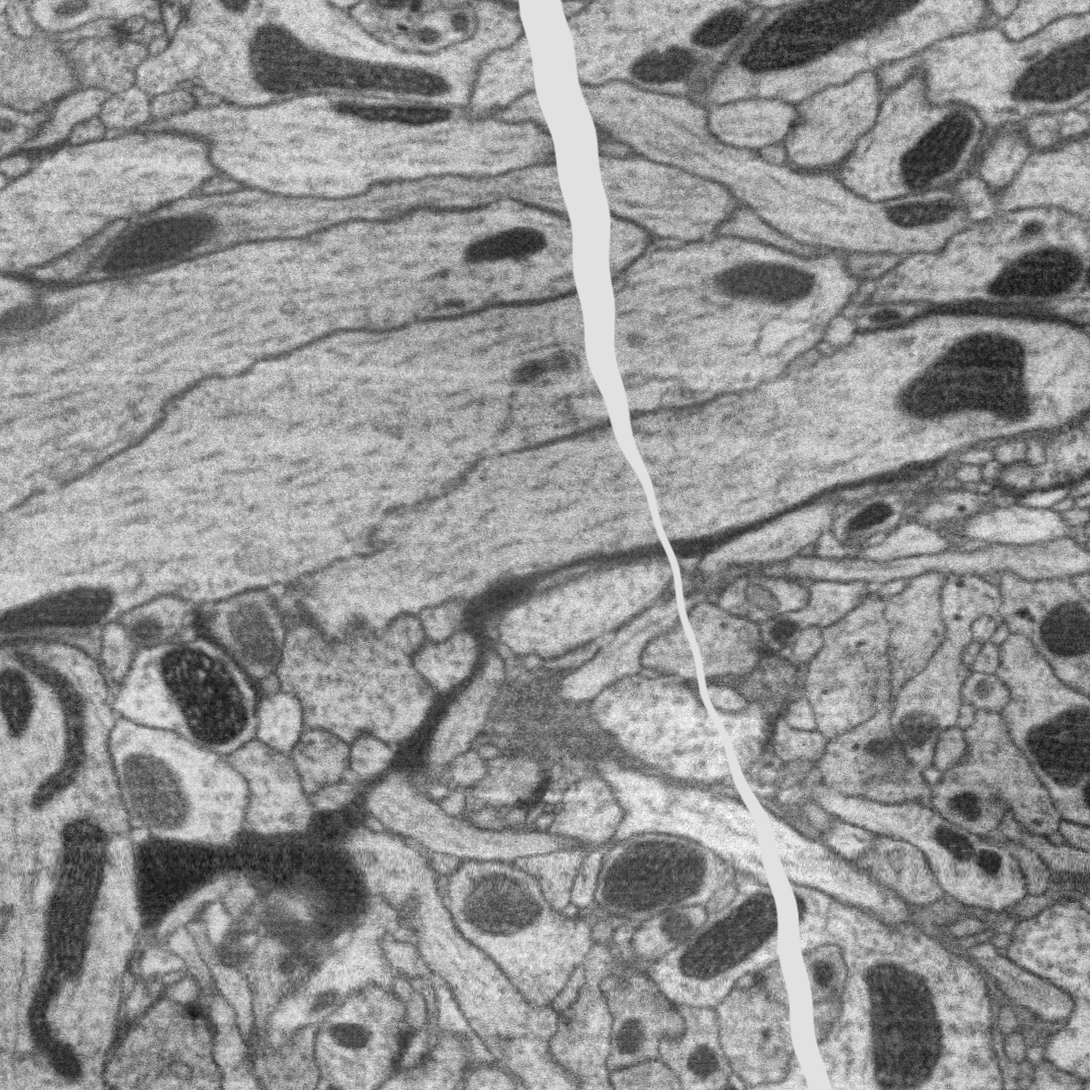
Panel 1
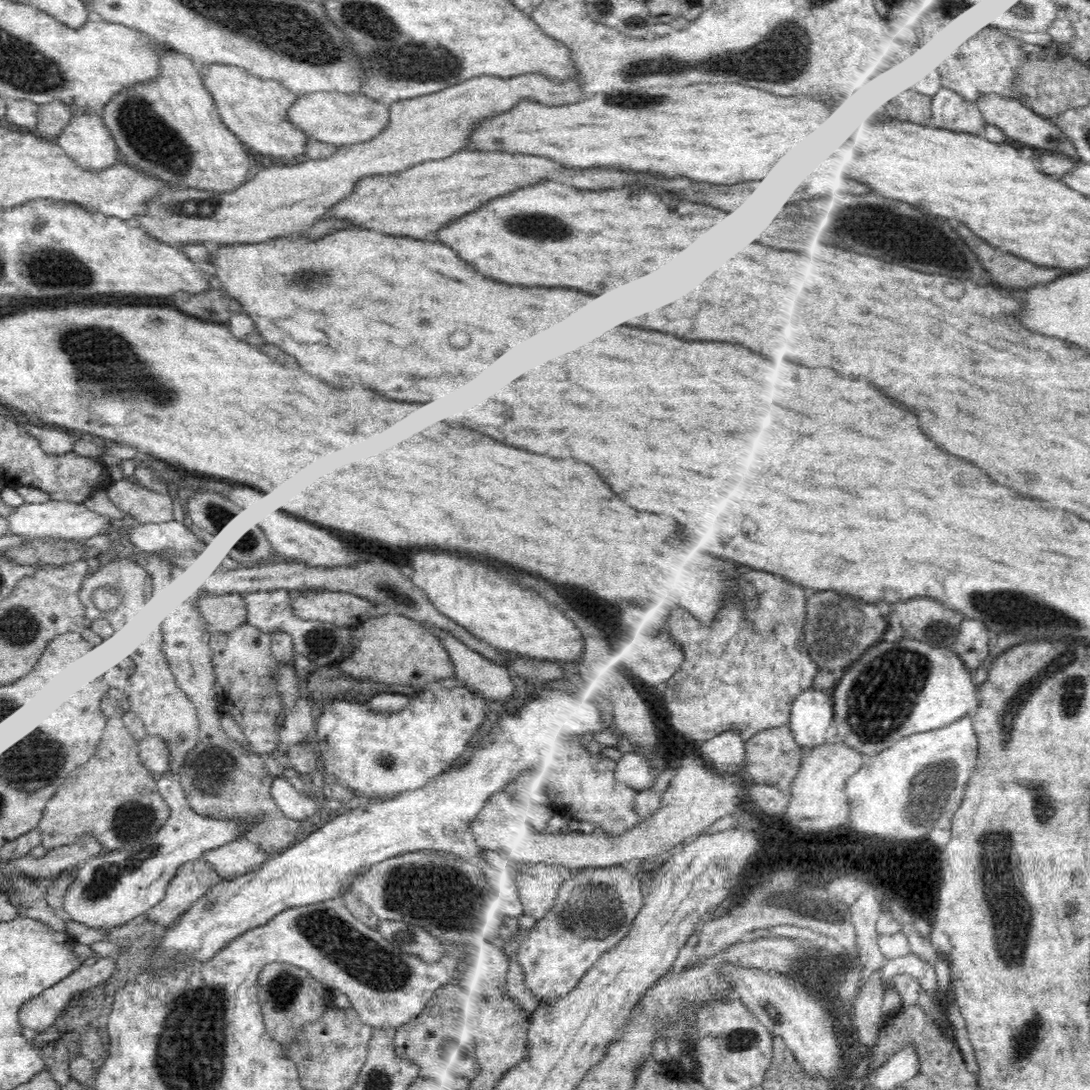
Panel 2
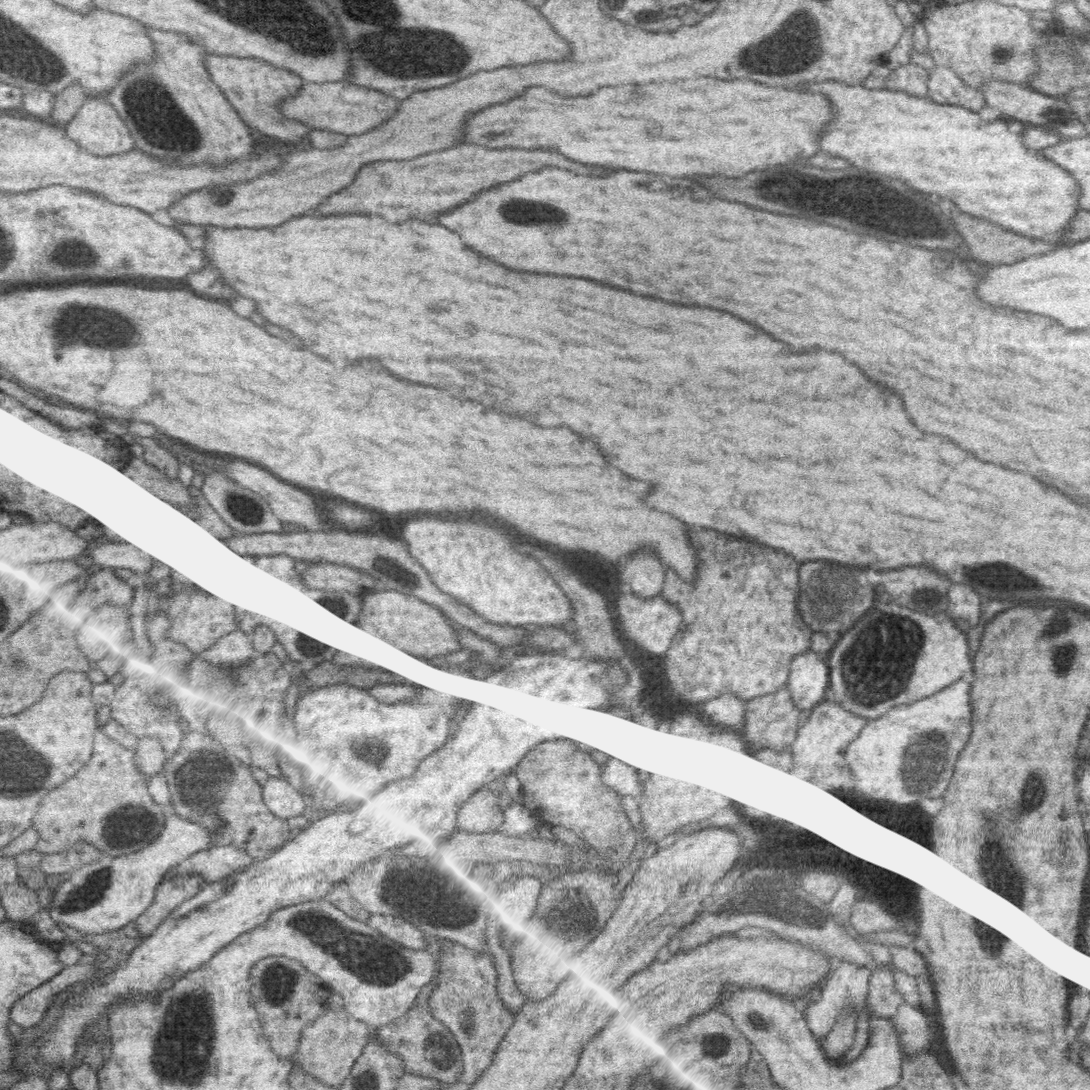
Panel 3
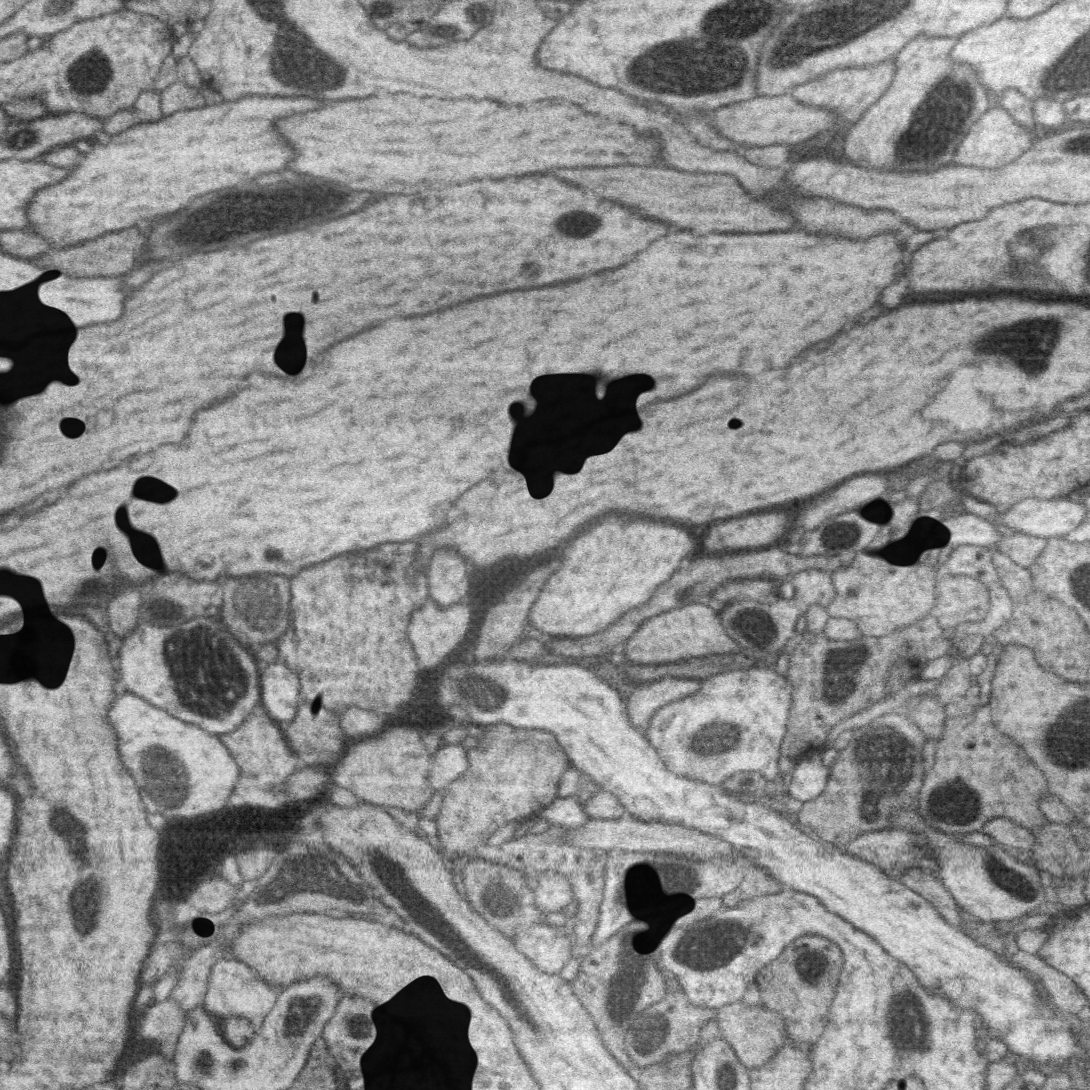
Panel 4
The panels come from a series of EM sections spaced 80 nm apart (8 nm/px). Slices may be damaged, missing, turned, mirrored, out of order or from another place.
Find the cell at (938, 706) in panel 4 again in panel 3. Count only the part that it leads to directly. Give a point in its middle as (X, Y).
(151, 757)

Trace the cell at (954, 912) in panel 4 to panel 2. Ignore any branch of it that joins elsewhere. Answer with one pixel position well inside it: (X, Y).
(193, 879)

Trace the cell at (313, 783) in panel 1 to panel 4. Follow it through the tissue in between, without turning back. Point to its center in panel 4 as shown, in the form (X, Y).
(315, 738)

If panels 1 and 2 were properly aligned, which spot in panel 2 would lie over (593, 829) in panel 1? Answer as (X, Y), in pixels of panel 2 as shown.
(495, 845)

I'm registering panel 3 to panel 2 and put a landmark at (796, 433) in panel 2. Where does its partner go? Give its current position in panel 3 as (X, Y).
(783, 408)

